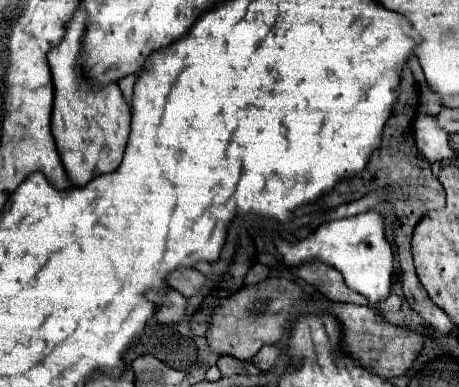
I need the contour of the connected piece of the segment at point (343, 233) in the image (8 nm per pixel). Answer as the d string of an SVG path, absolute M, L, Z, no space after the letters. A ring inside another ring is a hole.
M375 211L323 223L315 233L295 243L276 236L273 237L273 242L287 265L299 265L309 259L321 259L327 265L335 267L345 277L345 283L353 291L365 295L371 301L371 305L389 295L393 273L393 251L385 239L383 217Z

